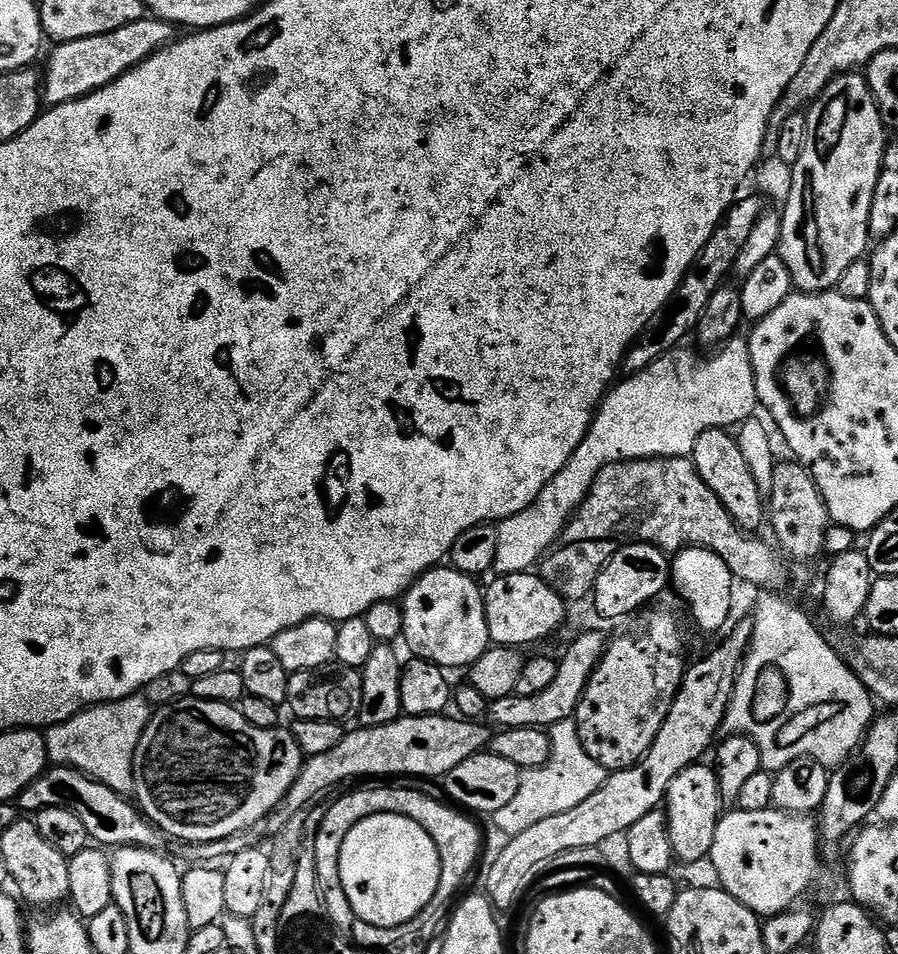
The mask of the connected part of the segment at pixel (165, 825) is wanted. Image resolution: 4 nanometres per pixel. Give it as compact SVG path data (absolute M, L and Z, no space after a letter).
M185 698L183 700L176 700L173 704L159 705L159 707L153 711L151 718L148 719L146 730L134 750L134 762L132 763L132 792L134 793L134 800L138 805L139 811L143 813L165 837L173 836L176 840L185 840L188 846L205 844L206 842L218 842L219 840L230 838L231 836L237 836L239 832L248 831L248 829L253 828L259 820L265 820L275 808L280 807L281 800L284 799L287 792L294 786L298 774L304 768L306 757L303 750L292 737L291 731L284 729L283 732L282 729L283 727L280 726L275 728L259 728L256 725L252 725L243 717L239 707L223 704L222 702L214 702L213 700Z

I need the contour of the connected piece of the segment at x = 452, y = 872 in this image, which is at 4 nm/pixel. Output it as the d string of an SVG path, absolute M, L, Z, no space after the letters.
M412 786L410 819L418 822L418 826L422 826L422 830L426 830L430 838L434 838L434 846L440 855L440 885L437 890L440 891L440 896L449 896L455 901L459 888L463 886L464 879L471 874L472 867L480 856L480 828L472 821L475 819L471 815L465 814L459 807L443 799L440 800L435 800L419 787Z

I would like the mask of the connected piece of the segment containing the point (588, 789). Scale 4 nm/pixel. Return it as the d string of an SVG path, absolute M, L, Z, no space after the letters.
M575 719L563 720L548 730L549 756L539 768L523 769L520 773L518 793L514 798L492 814L495 826L505 835L514 837L532 825L554 816L574 810L578 802L586 802L594 790L598 790L608 779L610 773L603 768L586 750L580 741Z

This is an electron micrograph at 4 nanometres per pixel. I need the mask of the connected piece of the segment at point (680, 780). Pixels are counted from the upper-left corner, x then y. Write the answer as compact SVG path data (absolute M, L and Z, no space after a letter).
M704 762L692 764L674 782L670 782L662 811L668 817L668 833L672 855L684 864L696 864L707 857L714 846L714 830L722 815L720 787L715 771Z

